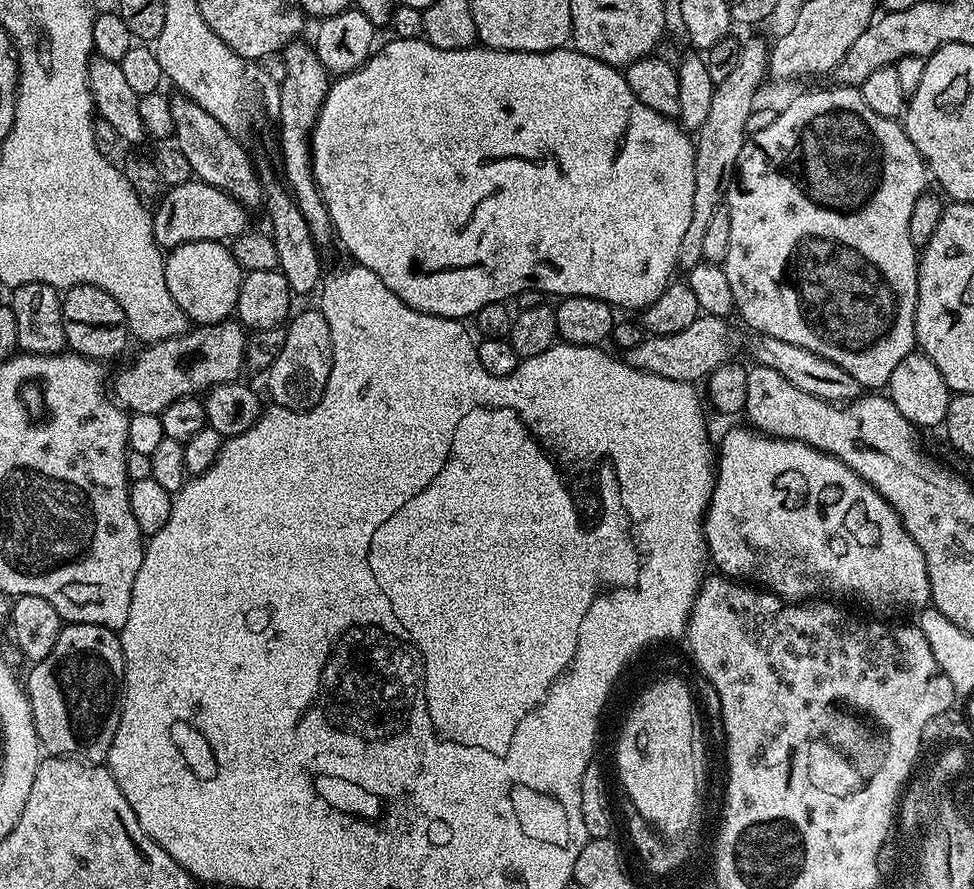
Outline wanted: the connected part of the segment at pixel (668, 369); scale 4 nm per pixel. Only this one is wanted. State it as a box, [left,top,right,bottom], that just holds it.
[622,314,736,385]

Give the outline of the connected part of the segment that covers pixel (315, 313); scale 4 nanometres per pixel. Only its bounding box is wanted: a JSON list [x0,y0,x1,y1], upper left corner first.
[266,310,332,412]

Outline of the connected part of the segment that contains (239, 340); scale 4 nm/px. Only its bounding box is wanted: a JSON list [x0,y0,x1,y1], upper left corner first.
[110,318,246,416]

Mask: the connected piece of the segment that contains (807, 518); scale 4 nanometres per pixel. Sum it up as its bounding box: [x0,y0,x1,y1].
[702,427,932,613]

